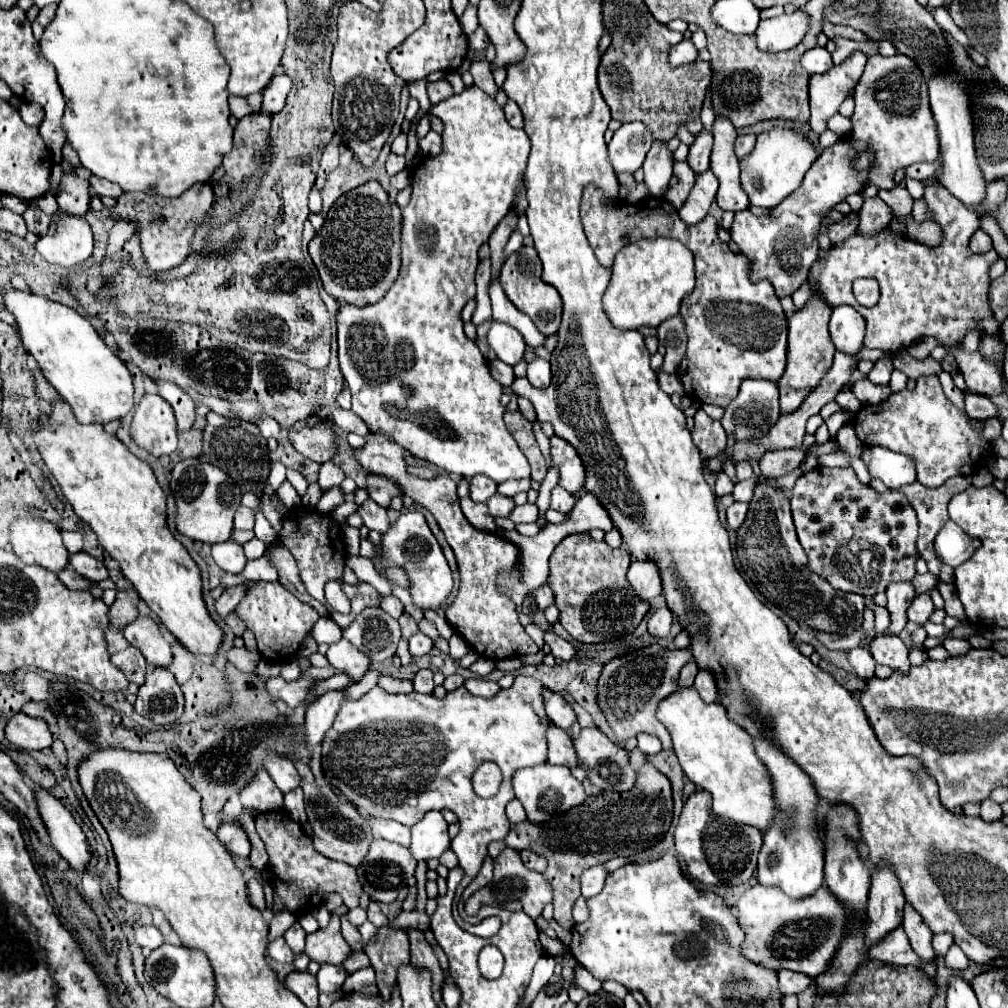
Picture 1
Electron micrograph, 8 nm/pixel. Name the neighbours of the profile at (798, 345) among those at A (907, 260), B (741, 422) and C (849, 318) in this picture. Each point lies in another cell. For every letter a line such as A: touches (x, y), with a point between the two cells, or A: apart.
A: touches (821, 295)
B: touches (778, 398)
C: touches (829, 330)

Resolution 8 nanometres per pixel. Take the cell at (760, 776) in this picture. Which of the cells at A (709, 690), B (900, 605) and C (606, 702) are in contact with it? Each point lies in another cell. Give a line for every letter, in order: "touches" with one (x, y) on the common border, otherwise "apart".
A: touches (701, 697)
B: apart
C: touches (661, 721)

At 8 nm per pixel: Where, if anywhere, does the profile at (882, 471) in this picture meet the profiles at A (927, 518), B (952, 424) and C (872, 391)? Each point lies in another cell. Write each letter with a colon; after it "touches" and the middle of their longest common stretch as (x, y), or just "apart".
A: touches (906, 484)
B: touches (898, 452)
C: apart

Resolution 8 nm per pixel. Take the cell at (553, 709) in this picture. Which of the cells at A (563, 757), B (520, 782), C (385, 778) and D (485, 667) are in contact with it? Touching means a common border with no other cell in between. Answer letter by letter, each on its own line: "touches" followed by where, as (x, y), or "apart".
A: touches (559, 727)
B: apart
C: touches (544, 707)
D: apart

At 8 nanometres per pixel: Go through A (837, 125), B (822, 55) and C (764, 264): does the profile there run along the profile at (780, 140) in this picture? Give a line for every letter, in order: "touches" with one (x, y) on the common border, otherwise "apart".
A: apart
B: apart
C: touches (798, 187)

